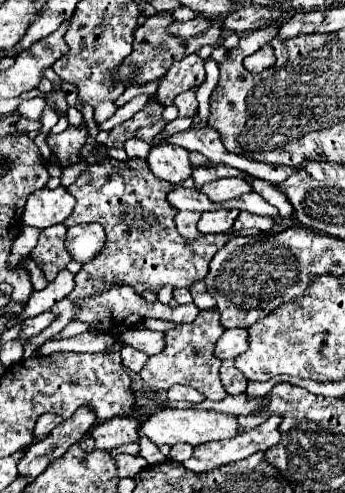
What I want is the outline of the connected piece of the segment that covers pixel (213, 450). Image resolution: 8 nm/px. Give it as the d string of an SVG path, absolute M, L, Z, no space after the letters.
M270 415L262 425L254 427L252 431L240 433L232 439L202 443L200 447L194 447L192 457L186 461L186 469L194 473L204 473L214 467L246 459L258 451L266 451L280 441L280 421L280 415Z

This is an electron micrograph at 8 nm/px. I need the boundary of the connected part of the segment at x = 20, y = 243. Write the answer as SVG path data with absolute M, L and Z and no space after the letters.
M22 231L14 243L12 243L12 257L8 257L8 267L16 269L22 265L22 261L30 255L30 251L36 247L40 231Z

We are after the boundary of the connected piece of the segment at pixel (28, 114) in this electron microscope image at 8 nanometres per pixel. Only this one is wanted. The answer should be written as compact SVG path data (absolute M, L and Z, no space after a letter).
M36 97L30 100L22 101L18 106L17 112L23 117L39 121L45 106L45 99Z

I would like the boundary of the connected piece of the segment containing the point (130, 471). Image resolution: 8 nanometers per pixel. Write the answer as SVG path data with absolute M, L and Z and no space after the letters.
M116 455L116 469L118 469L118 477L134 477L138 471L142 471L144 467L148 467L144 457L132 457L132 455Z

